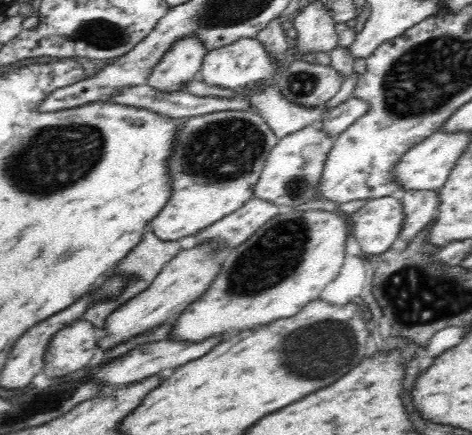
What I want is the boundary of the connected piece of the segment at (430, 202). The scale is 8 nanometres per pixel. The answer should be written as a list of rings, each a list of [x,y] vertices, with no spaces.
[[[406,188],[403,205],[406,206],[407,226],[400,237],[414,236],[430,220],[439,215],[441,188]]]

